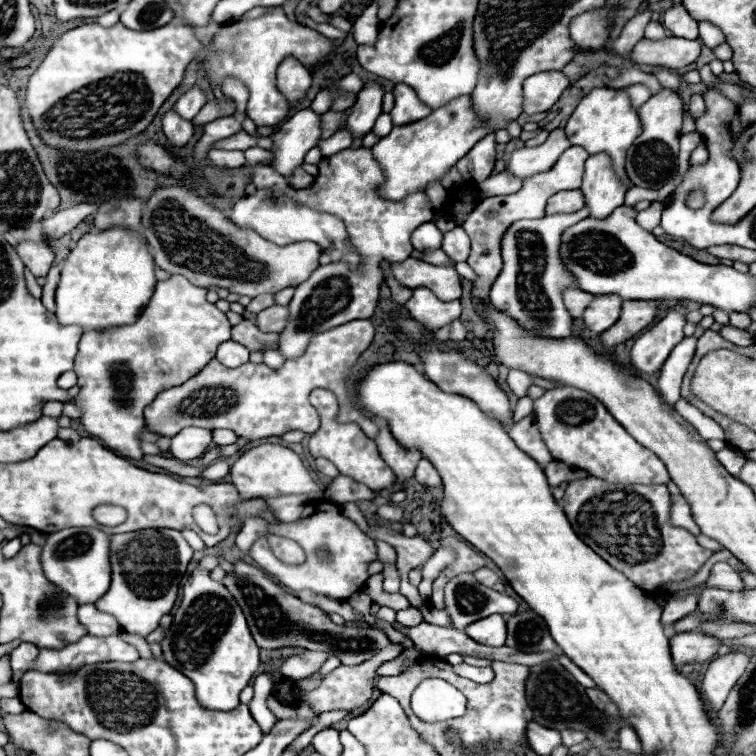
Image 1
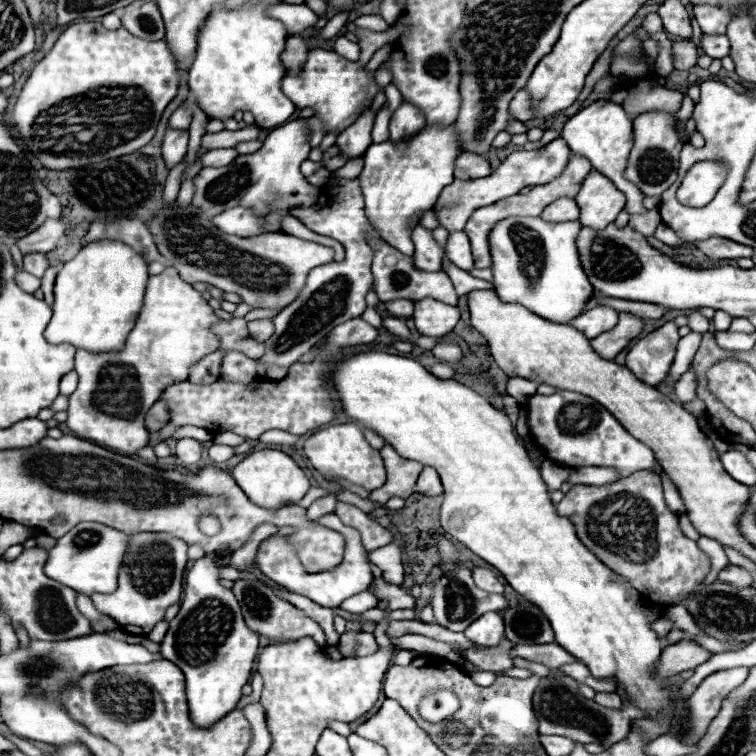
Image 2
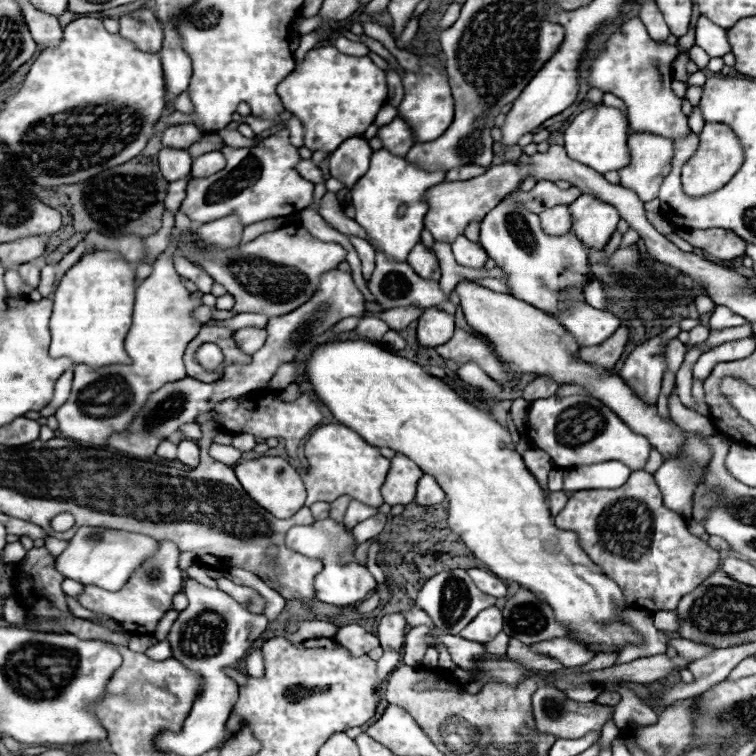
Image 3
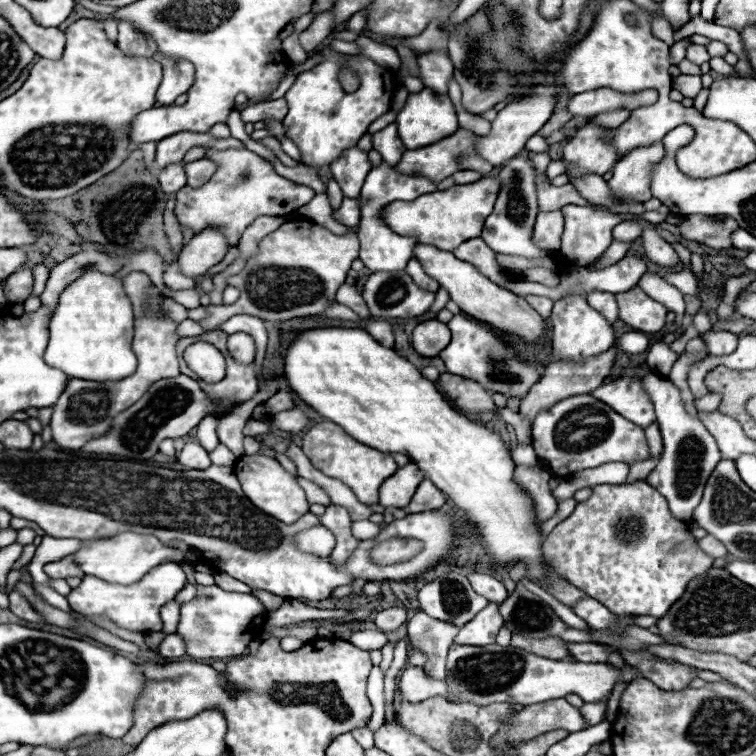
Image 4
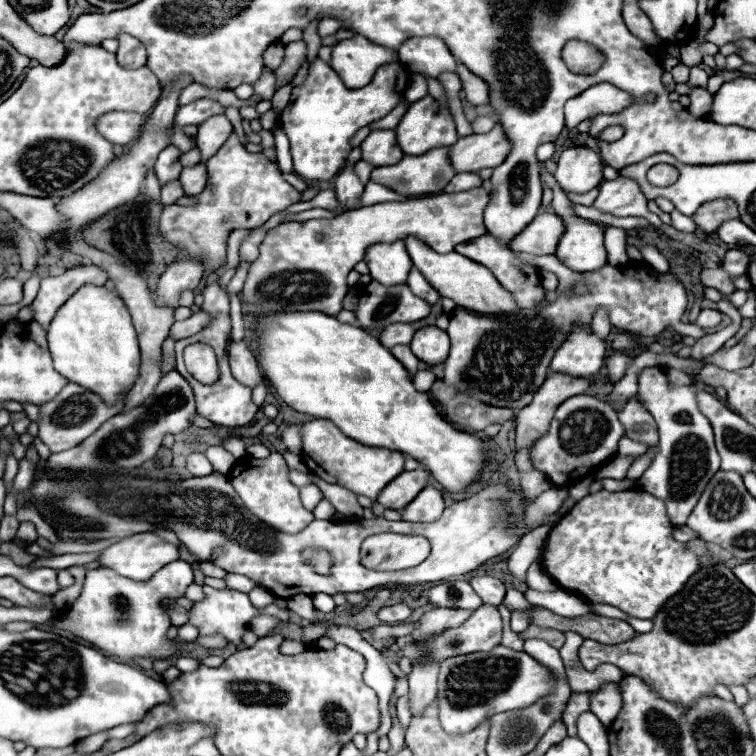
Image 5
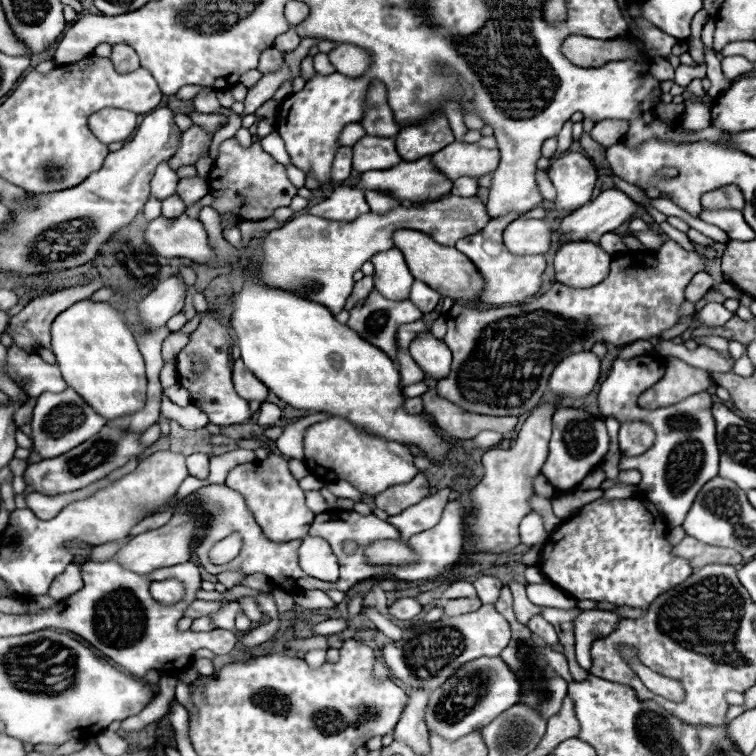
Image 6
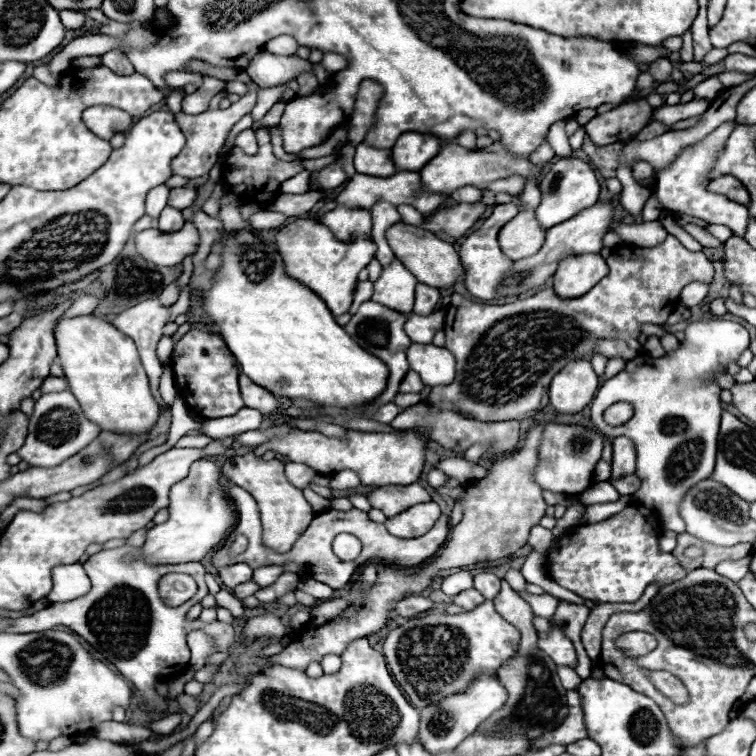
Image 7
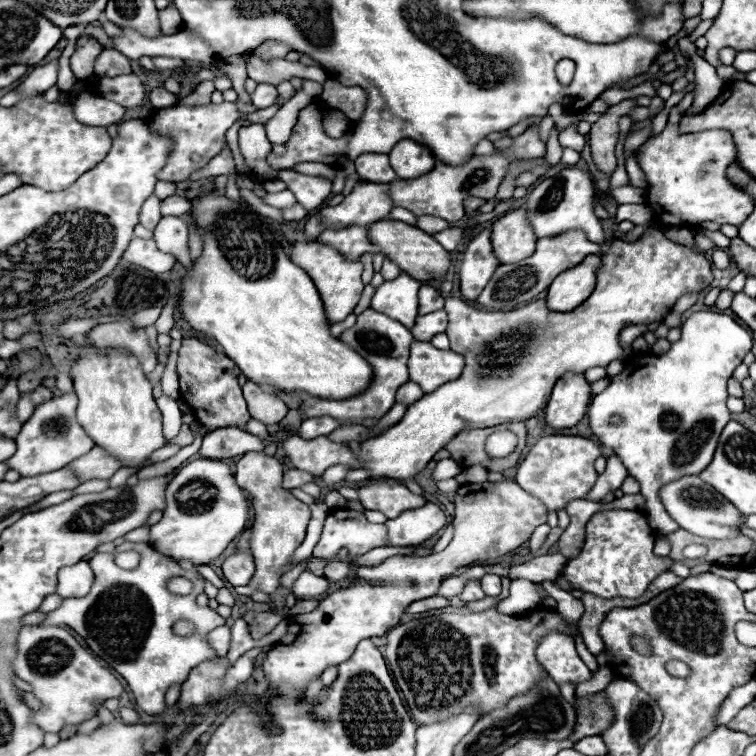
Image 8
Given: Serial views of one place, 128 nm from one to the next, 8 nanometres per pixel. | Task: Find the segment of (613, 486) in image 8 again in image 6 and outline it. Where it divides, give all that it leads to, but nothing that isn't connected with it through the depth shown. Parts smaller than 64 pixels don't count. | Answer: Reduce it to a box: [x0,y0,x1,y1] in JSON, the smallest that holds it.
[620,422,654,456]

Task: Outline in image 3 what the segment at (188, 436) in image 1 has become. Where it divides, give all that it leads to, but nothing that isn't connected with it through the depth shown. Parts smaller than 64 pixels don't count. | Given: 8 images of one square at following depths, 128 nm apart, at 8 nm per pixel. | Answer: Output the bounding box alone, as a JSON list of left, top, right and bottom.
[178,440,200,468]

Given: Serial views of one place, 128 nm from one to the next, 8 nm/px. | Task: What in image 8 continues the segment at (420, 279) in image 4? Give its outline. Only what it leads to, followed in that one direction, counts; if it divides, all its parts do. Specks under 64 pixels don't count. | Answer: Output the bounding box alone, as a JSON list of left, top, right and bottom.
[420,286,444,314]

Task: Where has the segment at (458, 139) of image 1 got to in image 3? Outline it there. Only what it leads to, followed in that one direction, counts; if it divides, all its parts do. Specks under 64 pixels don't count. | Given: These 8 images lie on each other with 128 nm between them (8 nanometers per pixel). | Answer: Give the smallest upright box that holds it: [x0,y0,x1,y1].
[352,150,446,262]

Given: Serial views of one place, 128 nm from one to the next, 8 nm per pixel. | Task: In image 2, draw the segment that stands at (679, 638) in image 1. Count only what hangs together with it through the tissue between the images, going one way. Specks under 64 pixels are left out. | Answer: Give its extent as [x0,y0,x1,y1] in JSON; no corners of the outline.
[654,640,712,678]

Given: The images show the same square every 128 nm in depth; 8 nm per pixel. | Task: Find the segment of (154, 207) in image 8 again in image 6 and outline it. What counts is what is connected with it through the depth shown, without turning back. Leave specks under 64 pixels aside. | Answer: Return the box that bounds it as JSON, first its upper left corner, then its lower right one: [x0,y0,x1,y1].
[150,162,178,202]

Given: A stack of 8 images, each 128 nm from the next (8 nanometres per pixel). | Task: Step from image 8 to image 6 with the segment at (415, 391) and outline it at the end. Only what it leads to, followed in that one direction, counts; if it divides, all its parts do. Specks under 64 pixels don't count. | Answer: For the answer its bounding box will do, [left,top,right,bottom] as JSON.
[398,350,424,388]

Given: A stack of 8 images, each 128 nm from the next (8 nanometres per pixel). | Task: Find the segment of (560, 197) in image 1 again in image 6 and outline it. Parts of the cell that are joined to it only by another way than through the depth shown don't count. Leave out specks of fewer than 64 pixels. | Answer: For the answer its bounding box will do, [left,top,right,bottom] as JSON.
[504,218,552,254]

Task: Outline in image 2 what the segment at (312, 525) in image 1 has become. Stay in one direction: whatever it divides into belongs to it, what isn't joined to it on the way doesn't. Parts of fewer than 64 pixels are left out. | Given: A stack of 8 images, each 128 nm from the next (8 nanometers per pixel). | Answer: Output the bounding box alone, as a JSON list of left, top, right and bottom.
[256,513,374,608]

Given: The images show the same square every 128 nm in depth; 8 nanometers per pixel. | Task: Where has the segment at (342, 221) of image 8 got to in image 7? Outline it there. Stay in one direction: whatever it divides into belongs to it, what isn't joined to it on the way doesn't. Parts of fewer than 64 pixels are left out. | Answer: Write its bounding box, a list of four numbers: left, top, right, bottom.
[336,172,444,216]

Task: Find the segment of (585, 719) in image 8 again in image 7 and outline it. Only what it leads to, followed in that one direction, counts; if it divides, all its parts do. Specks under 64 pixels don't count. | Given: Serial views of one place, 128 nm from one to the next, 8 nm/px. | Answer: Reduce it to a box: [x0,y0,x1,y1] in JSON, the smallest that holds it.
[534,690,588,746]

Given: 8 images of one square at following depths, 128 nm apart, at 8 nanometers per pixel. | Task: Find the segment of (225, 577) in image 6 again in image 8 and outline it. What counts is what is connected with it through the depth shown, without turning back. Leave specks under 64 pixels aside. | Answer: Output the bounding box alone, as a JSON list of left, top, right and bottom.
[222,552,254,586]

